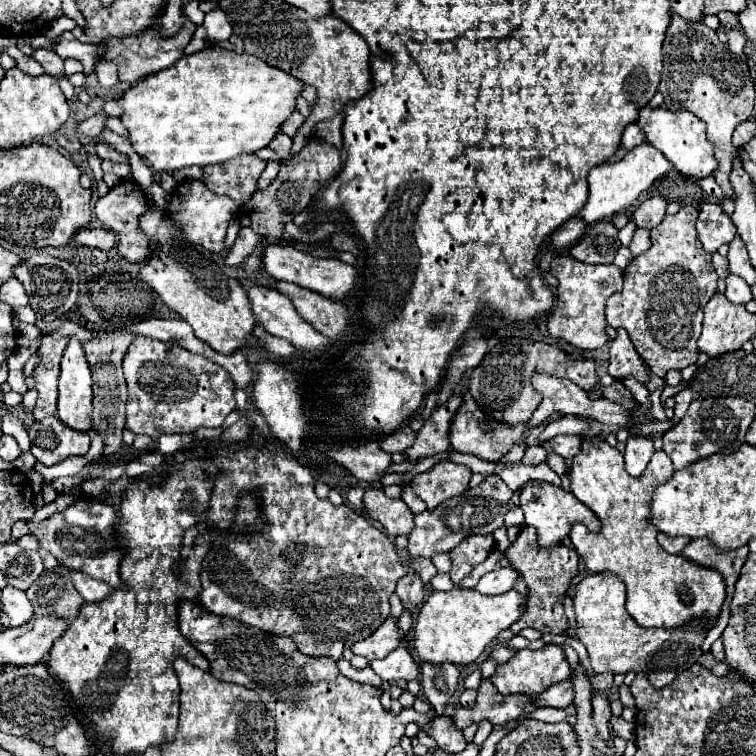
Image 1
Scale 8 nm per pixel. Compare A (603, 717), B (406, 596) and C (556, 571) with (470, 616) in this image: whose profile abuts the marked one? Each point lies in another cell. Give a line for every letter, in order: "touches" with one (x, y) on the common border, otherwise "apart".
A: apart
B: touches (421, 603)
C: touches (521, 615)

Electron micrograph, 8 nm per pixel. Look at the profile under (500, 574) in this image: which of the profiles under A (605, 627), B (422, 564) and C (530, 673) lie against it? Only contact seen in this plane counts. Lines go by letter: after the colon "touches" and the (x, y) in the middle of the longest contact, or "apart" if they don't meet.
A: apart
B: apart
C: apart

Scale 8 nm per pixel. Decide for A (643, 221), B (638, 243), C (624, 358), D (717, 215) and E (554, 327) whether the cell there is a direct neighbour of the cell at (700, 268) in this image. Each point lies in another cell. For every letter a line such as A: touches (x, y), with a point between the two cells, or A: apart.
A: touches (659, 223)
B: touches (648, 248)
C: touches (634, 347)
D: touches (697, 234)
E: touches (610, 296)

